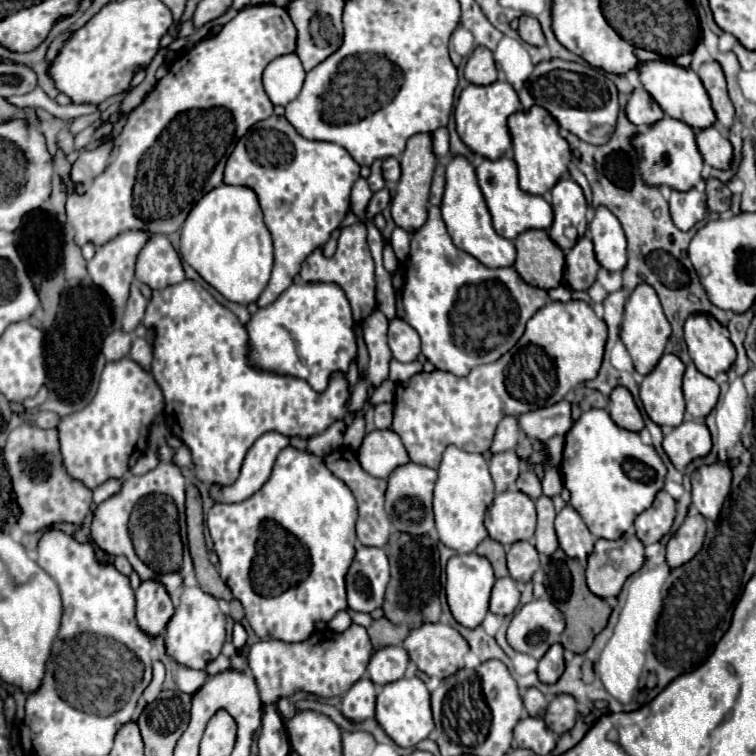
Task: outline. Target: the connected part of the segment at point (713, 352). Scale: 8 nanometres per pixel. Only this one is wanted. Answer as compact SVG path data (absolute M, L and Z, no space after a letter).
M692 314L686 320L684 342L696 368L708 378L726 372L736 360L736 350L730 338L722 334L722 326L708 314Z

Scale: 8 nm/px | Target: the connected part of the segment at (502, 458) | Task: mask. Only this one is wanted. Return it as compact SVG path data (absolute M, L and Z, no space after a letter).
M508 450L508 452L500 452L500 454L494 454L490 458L490 474L492 474L492 480L496 484L496 492L506 492L510 488L514 488L514 482L518 478L518 472L520 472L520 458L514 450Z

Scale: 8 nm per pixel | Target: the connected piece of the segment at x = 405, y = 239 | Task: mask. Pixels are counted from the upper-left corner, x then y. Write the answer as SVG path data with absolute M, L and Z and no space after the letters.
M396 228L396 230L392 232L390 244L392 244L394 252L396 252L398 262L400 262L400 264L402 264L402 262L406 262L408 252L410 252L410 234L408 234L406 230L402 230L402 228Z

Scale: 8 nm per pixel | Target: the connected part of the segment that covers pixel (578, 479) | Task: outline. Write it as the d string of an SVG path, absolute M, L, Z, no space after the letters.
M592 408L580 416L578 422L568 430L564 454L560 462L560 472L564 478L564 486L570 490L570 506L582 516L584 524L596 538L618 540L626 530L632 528L638 514L642 514L654 500L656 492L664 486L666 468L652 446L642 444L636 432L618 428L606 410Z

